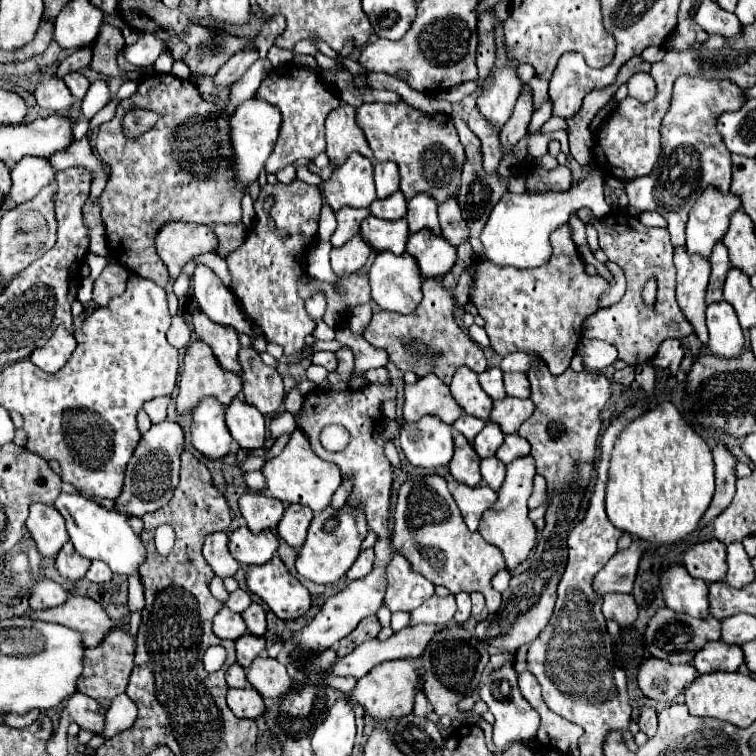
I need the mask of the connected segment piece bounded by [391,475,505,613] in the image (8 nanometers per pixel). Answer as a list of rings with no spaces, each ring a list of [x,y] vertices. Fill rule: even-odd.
[[[441,475],[415,477],[401,485],[393,511],[391,543],[395,551],[405,555],[413,569],[427,577],[433,585],[443,585],[453,595],[461,591],[483,593],[489,613],[499,609],[501,593],[493,589],[491,579],[499,569],[505,569],[505,559],[497,547],[487,543],[479,533],[471,533],[465,527],[461,513],[447,489],[447,481]]]

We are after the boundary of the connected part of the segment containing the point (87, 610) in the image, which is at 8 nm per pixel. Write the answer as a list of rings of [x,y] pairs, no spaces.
[[[69,595],[69,599],[61,607],[41,609],[41,611],[29,609],[25,615],[35,617],[39,621],[59,623],[79,631],[85,647],[99,645],[113,625],[113,621],[107,617],[105,609],[97,601],[81,595]]]

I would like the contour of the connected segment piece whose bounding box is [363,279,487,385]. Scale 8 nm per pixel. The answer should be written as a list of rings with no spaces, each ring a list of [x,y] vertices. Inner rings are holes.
[[[429,279],[423,283],[423,301],[413,313],[397,315],[389,311],[375,311],[363,337],[374,347],[385,349],[389,353],[389,359],[401,371],[413,371],[419,377],[435,373],[445,385],[449,385],[453,373],[461,365],[471,367],[475,373],[487,369],[487,361],[481,347],[471,341],[469,335],[455,323],[453,309],[455,299],[451,297],[451,293]]]

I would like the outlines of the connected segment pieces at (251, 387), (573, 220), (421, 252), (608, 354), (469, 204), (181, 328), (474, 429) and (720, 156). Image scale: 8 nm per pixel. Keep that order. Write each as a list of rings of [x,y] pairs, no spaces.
[[[253,347],[239,351],[245,401],[255,405],[263,415],[279,411],[285,391],[275,367],[267,367]]]
[[[571,215],[571,217],[569,217],[569,225],[571,225],[571,229],[573,229],[573,239],[575,239],[575,243],[577,243],[577,245],[583,245],[583,243],[587,241],[587,237],[585,237],[585,223],[583,223],[577,215]]]
[[[425,229],[409,237],[407,253],[417,259],[423,277],[445,275],[457,259],[457,249],[447,239],[441,239],[441,235],[433,235]]]
[[[583,337],[577,345],[577,355],[581,355],[587,371],[603,371],[617,359],[617,349],[605,341],[591,341]]]
[[[455,119],[455,127],[459,131],[461,143],[465,147],[465,163],[463,163],[463,173],[461,173],[461,187],[457,193],[457,201],[461,207],[461,215],[469,227],[469,241],[473,245],[473,251],[479,255],[481,253],[481,241],[479,241],[479,233],[483,229],[483,225],[487,223],[487,217],[491,213],[491,209],[497,205],[497,201],[501,199],[501,195],[509,189],[509,179],[501,179],[495,173],[487,173],[483,169],[483,153],[481,153],[481,141],[479,137],[475,137],[475,133],[467,127],[467,123],[463,119]]]
[[[175,315],[172,317],[171,327],[167,331],[167,341],[181,349],[181,347],[187,347],[189,345],[189,339],[191,339],[191,329],[187,327],[183,315]]]
[[[461,415],[461,417],[453,423],[453,429],[457,429],[459,433],[463,433],[469,443],[473,443],[475,435],[477,435],[483,427],[485,427],[485,421],[477,419],[477,417],[469,417],[469,415]]]
[[[679,77],[675,81],[671,107],[661,123],[661,159],[649,175],[631,179],[625,185],[629,207],[657,211],[667,219],[667,231],[671,233],[673,245],[685,243],[687,213],[691,211],[693,203],[699,199],[707,185],[713,185],[723,193],[729,191],[731,155],[723,147],[715,123],[723,111],[735,111],[743,103],[743,89],[739,89],[727,79],[707,81],[701,77]]]

